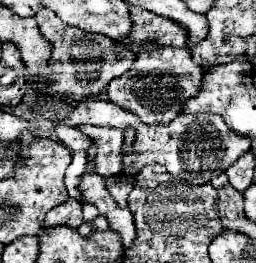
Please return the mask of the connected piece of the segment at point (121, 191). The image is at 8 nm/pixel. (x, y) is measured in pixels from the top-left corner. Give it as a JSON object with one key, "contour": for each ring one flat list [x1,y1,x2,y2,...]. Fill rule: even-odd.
{"contour":[[113,176,113,178,107,178,105,184,107,184,109,194,117,200,117,204,121,208,125,208,127,206,127,196,129,196,129,192,133,188,133,182,131,180,125,180,123,176]]}

